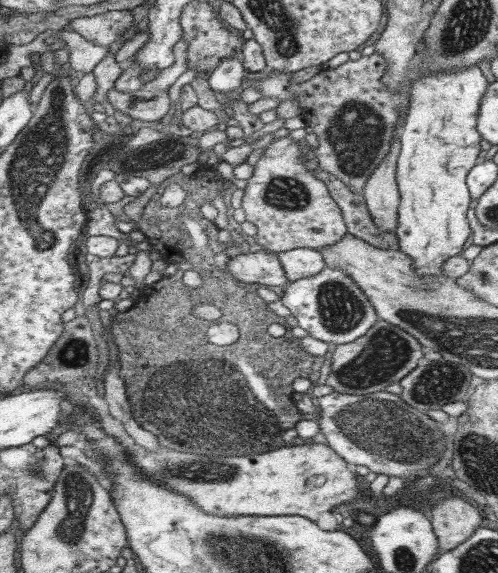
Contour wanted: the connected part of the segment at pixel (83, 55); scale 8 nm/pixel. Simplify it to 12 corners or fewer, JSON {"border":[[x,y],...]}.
{"border":[[55,32],[67,43],[70,72],[91,72],[109,46],[97,46],[81,34]]}

